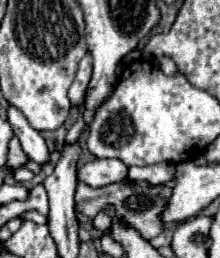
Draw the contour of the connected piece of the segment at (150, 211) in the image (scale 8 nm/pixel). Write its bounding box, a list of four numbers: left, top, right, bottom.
[76,181,172,241]

